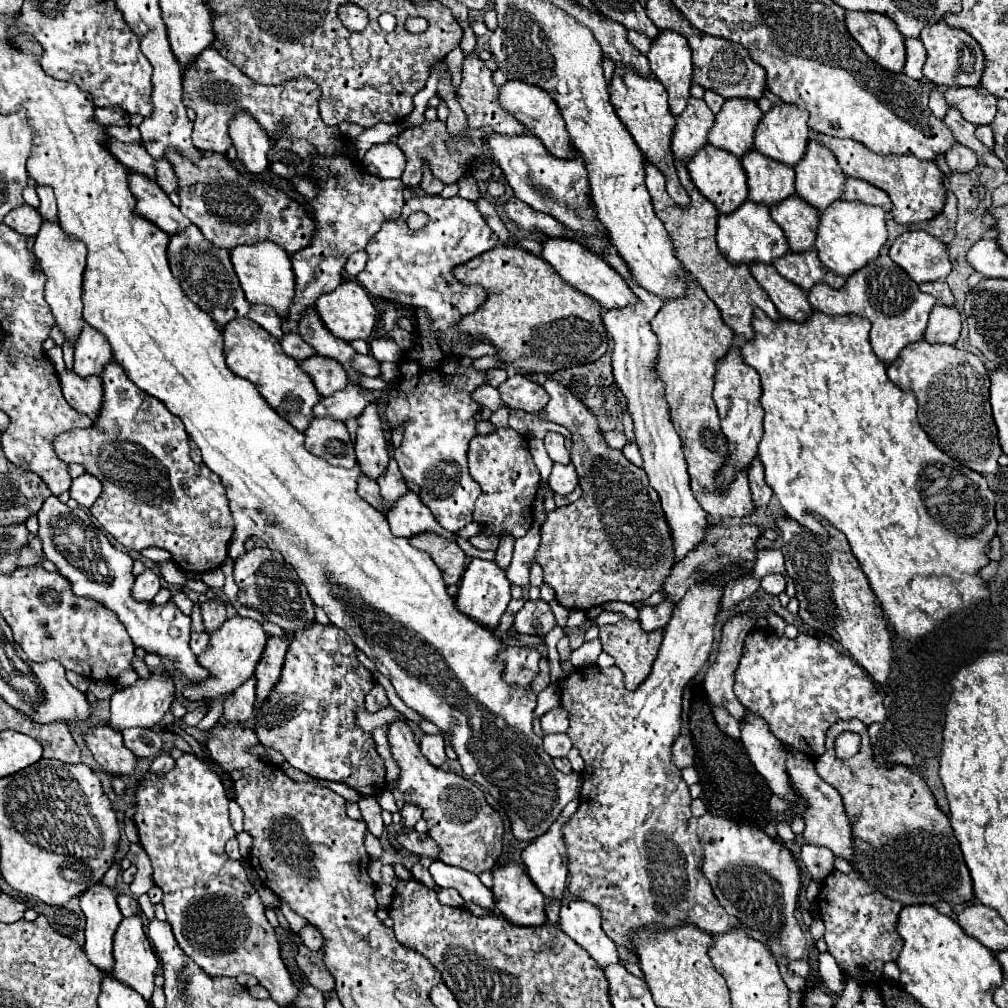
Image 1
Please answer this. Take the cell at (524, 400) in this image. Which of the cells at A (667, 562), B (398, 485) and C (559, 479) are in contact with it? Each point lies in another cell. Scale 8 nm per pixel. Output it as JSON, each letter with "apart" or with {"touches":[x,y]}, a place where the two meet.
{"A":{"touches":[548,400]},"B":"apart","C":"apart"}

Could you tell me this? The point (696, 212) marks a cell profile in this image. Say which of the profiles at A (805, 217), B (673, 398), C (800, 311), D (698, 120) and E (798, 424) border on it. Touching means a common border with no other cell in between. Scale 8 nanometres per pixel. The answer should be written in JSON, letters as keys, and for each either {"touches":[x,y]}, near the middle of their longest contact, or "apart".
{"A":"apart","B":{"touches":[713,303]},"C":{"touches":[764,290]},"D":{"touches":[679,159]},"E":{"touches":[764,313]}}

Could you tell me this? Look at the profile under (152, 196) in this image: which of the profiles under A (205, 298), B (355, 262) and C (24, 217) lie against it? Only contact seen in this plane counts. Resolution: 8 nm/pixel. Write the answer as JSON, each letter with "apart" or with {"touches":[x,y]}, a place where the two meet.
{"A":{"touches":[180,230]},"B":"apart","C":"apart"}

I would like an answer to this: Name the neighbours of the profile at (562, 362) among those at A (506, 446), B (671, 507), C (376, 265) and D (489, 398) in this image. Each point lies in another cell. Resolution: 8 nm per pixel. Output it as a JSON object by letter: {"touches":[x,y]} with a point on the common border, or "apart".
{"A":"apart","B":{"touches":[604,324]},"C":{"touches":[472,284]},"D":"apart"}

